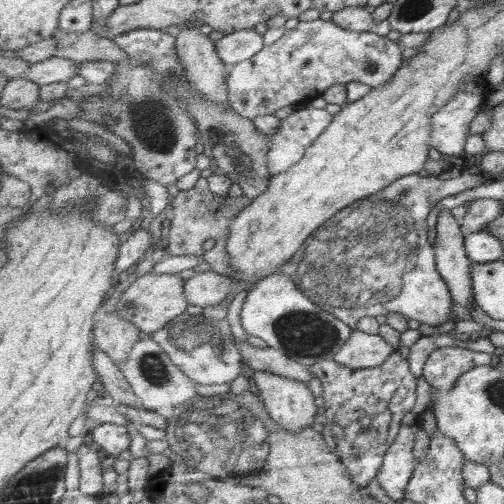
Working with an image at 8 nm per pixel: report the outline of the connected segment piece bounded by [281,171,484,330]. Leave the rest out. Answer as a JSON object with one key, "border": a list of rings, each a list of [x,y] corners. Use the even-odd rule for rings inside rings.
{"border":[[[465,171],[458,178],[449,180],[439,180],[427,174],[401,178],[383,191],[362,198],[344,208],[321,225],[301,250],[282,266],[281,272],[289,275],[314,303],[337,315],[337,318],[348,323],[353,330],[358,329],[357,325],[362,318],[386,315],[393,311],[403,314],[405,318],[431,326],[447,324],[453,318],[451,312],[454,300],[448,282],[445,282],[437,268],[434,244],[427,238],[429,232],[426,225],[427,216],[439,200],[475,189],[483,184],[480,173],[468,174]]]}

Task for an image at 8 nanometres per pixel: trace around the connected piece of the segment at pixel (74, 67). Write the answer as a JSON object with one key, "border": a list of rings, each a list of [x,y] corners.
{"border":[[[51,57],[41,62],[32,63],[32,67],[22,74],[22,78],[31,79],[37,84],[46,85],[66,82],[78,75],[78,63],[69,58]]]}

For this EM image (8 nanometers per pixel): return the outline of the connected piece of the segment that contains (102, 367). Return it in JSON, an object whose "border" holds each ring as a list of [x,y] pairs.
{"border":[[[96,344],[94,345],[93,362],[101,378],[106,392],[114,399],[114,403],[143,409],[145,406],[133,392],[132,387],[119,365]]]}

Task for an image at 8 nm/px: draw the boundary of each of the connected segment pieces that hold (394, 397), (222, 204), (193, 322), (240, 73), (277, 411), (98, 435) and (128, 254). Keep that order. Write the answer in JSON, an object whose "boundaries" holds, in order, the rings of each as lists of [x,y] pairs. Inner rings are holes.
{"boundaries":[[[[396,351],[377,368],[355,370],[331,359],[310,365],[310,371],[323,387],[328,447],[342,460],[356,485],[366,488],[384,465],[385,455],[400,433],[403,417],[417,402],[417,377],[412,373],[410,360]]],[[[200,178],[190,190],[179,191],[173,198],[172,208],[174,217],[169,231],[169,254],[179,256],[199,256],[210,268],[229,278],[234,276],[234,270],[229,263],[227,244],[230,237],[230,228],[238,214],[245,210],[253,200],[248,196],[231,197],[215,195],[209,192],[207,178]]],[[[182,314],[169,321],[156,333],[148,335],[167,350],[169,358],[195,382],[208,384],[230,384],[247,367],[243,355],[236,345],[237,338],[231,332],[226,319],[216,320],[203,314]]],[[[319,18],[301,21],[294,29],[287,29],[275,44],[264,45],[262,51],[253,58],[231,66],[232,71],[228,76],[228,100],[234,112],[255,121],[257,116],[274,115],[277,110],[287,106],[304,105],[312,98],[321,97],[328,88],[339,83],[363,82],[372,88],[377,88],[387,85],[395,77],[397,70],[405,61],[401,51],[399,43],[385,36],[379,36],[375,32],[345,30],[332,20]]],[[[253,371],[250,376],[273,420],[289,432],[300,433],[305,427],[310,427],[315,422],[317,404],[315,404],[313,392],[307,388],[306,383],[269,371]]],[[[115,423],[98,425],[92,430],[92,440],[110,458],[128,456],[132,445],[131,432],[126,426]]],[[[135,226],[134,233],[120,246],[116,272],[130,271],[151,251],[151,232]]]]}

